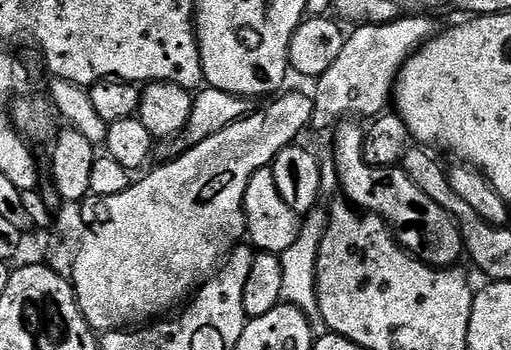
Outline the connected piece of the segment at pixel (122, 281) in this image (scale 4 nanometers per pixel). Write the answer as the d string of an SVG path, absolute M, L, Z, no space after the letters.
M288 92L270 99L266 108L250 111L239 122L227 126L227 130L211 134L211 138L199 142L199 146L166 159L166 164L159 165L154 172L146 171L138 184L137 181L130 183L122 194L91 194L82 201L80 210L86 230L69 276L80 312L93 331L104 334L160 317L157 316L160 312L175 307L200 288L218 271L229 253L246 239L245 195L251 174L270 167L282 150L302 139L301 131L313 122L312 95Z

